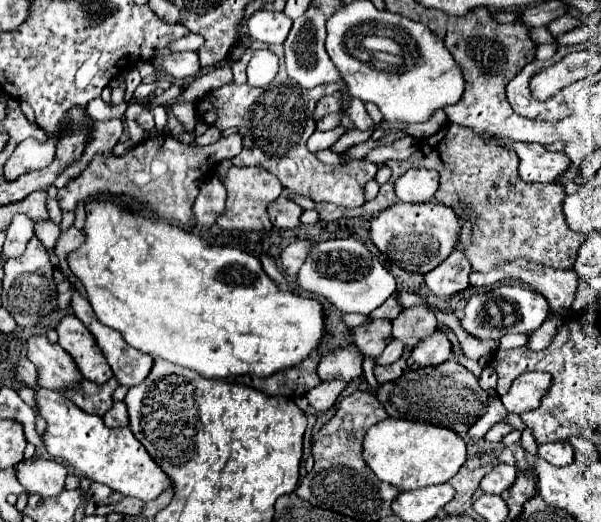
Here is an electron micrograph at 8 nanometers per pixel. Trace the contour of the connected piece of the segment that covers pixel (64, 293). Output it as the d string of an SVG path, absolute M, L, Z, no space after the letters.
M55 270L53 274L55 282L57 282L57 308L63 310L69 306L71 296L73 296L73 284L65 278L65 274L61 270Z

